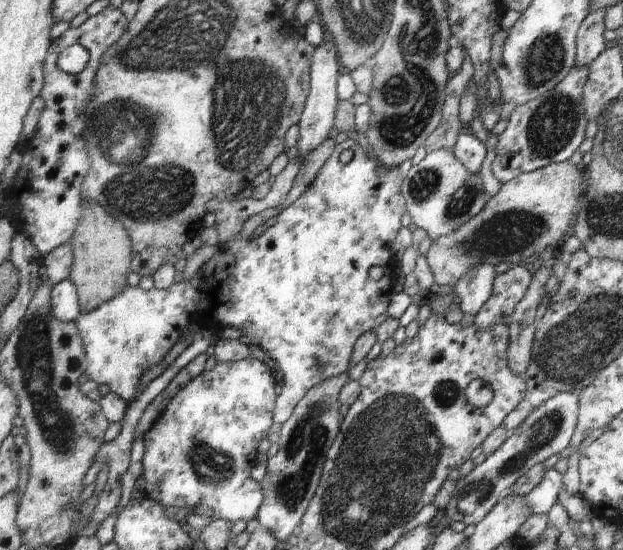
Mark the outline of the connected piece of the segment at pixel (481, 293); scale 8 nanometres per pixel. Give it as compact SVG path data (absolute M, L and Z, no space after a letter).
M491 263L478 264L469 268L468 273L454 286L456 296L461 300L459 304L465 314L465 322L472 321L487 302L496 275L495 267Z

